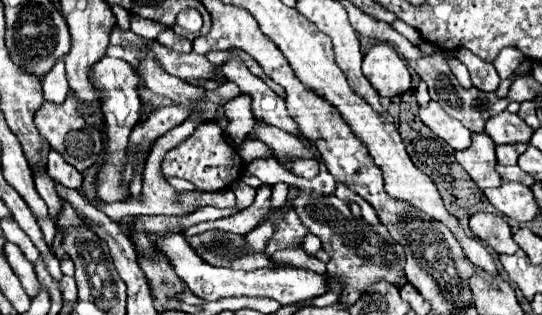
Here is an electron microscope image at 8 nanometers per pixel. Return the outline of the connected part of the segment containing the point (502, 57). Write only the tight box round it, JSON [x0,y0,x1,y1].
[493,48,525,80]

